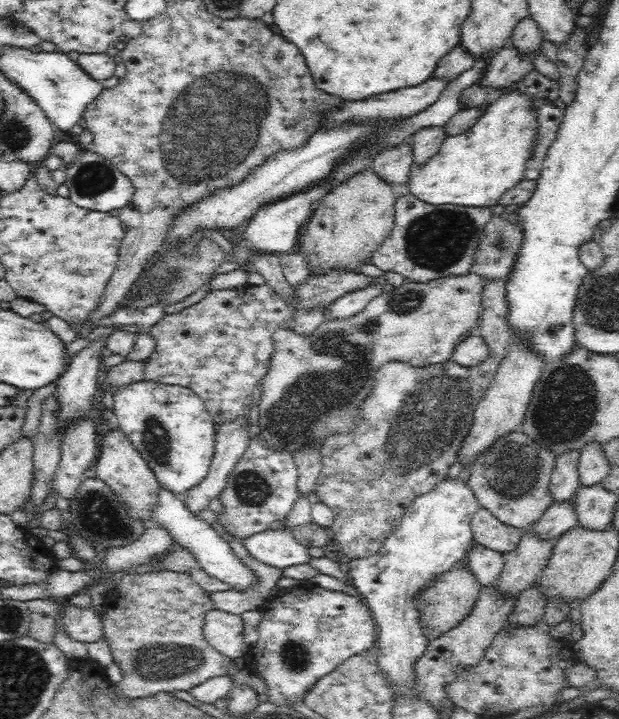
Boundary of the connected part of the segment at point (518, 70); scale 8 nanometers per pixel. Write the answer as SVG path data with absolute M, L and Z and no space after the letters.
M506 45L490 56L484 76L478 85L482 85L491 94L497 94L501 89L507 90L513 82L522 80L534 70L533 58L534 55L523 56L512 46Z

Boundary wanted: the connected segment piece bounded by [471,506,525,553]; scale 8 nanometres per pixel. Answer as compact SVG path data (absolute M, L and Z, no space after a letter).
M482 506L472 518L471 530L475 544L484 545L501 553L514 550L525 531L525 529L504 524Z

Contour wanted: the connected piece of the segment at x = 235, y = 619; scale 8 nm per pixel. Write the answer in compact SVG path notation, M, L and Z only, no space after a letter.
M212 609L204 616L202 635L218 652L234 660L248 652L243 638L242 618L219 609Z

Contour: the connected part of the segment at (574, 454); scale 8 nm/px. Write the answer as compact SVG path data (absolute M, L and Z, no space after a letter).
M581 450L564 452L556 458L556 463L550 476L550 492L554 503L570 500L580 488L578 464Z

